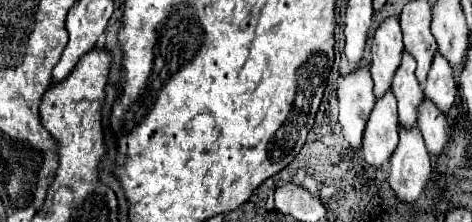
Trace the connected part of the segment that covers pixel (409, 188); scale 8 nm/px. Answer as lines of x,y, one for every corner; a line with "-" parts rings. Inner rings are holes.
399,128
399,146
391,156
389,184
397,198
415,204
431,180
431,160
419,128

